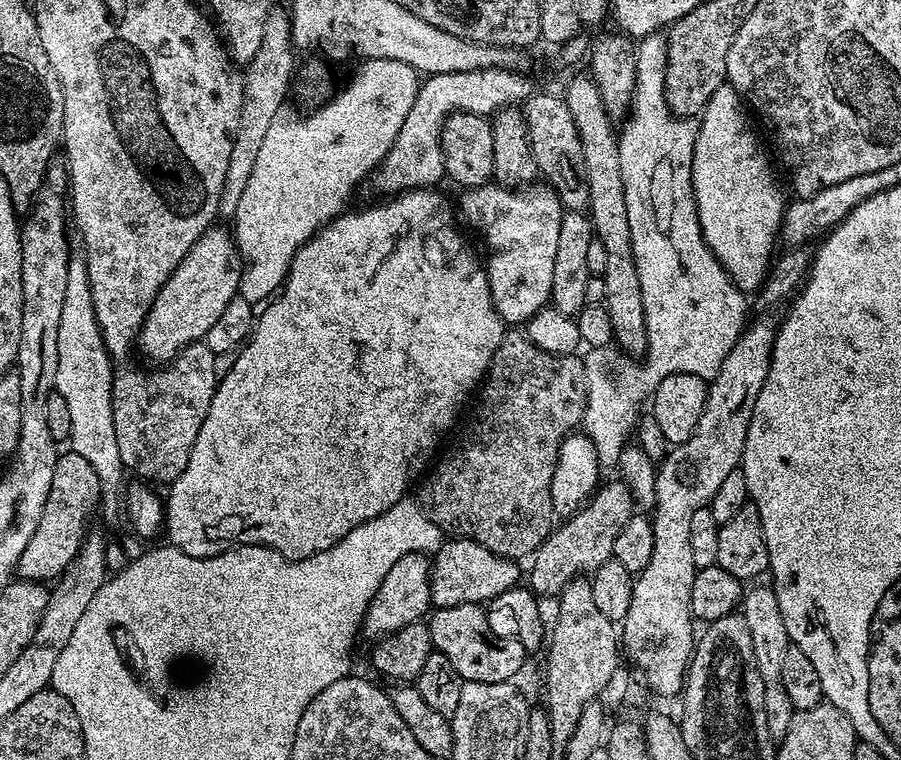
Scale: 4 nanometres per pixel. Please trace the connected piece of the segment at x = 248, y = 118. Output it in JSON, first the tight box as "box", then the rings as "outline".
{"box":[220,6,296,217],"outline":[[[279,6],[269,8],[266,14],[266,26],[262,26],[262,46],[258,46],[258,54],[246,66],[244,72],[244,97],[242,110],[238,118],[238,126],[232,137],[230,150],[230,166],[226,168],[226,182],[220,195],[221,217],[235,217],[238,202],[246,190],[246,182],[254,170],[254,162],[258,159],[258,149],[266,142],[266,130],[281,115],[280,107],[288,96],[288,87],[292,84],[292,71],[296,68],[296,56],[292,42],[292,17]]]}

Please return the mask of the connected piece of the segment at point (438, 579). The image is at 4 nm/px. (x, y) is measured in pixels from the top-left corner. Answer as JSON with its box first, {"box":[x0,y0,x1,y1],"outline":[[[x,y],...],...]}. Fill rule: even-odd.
{"box":[430,538,520,608],"outline":[[[448,538],[441,544],[430,560],[432,577],[430,590],[436,608],[458,606],[459,604],[478,604],[493,600],[498,594],[517,587],[520,572],[517,561],[486,550],[478,542],[467,538]]]}

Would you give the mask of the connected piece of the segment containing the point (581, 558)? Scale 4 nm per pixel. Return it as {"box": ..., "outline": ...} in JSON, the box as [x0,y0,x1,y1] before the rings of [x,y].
{"box":[527,479,634,597],"outline":[[[615,479],[609,484],[601,483],[583,507],[568,516],[561,528],[559,525],[549,532],[540,543],[531,557],[532,573],[528,576],[529,581],[527,580],[533,592],[541,597],[555,597],[570,581],[581,574],[595,572],[598,566],[602,566],[602,562],[612,559],[614,538],[618,538],[622,526],[626,526],[626,522],[630,522],[634,515],[632,487],[625,484],[623,479]]]}

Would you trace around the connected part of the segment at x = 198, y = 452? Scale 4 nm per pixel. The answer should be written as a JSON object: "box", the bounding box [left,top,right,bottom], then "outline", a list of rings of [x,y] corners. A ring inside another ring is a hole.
{"box":[163,188,506,560],"outline":[[[413,188],[373,208],[364,208],[361,212],[345,211],[329,220],[301,246],[298,254],[294,254],[288,279],[283,283],[282,298],[274,302],[266,314],[255,318],[251,336],[235,353],[233,368],[218,380],[214,402],[210,402],[210,414],[206,414],[198,438],[194,438],[194,450],[190,450],[186,470],[182,470],[180,477],[167,489],[163,531],[166,536],[168,532],[167,543],[171,547],[194,558],[206,558],[235,548],[237,544],[263,544],[265,548],[275,548],[289,560],[304,560],[316,552],[330,550],[330,546],[346,538],[354,526],[378,518],[378,514],[390,510],[394,502],[405,499],[407,492],[404,491],[412,476],[419,477],[429,467],[432,451],[441,447],[444,432],[453,431],[452,423],[460,407],[467,402],[468,395],[470,400],[477,391],[506,335],[504,319],[498,314],[490,294],[485,265],[456,229],[453,205],[451,208],[447,198],[436,191],[440,190]]]}

